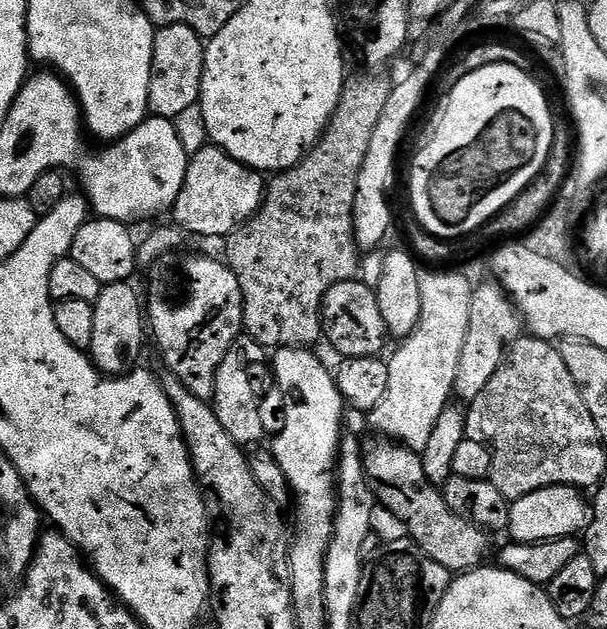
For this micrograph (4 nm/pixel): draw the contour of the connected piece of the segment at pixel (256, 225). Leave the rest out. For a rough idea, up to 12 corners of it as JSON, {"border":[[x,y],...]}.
{"border":[[348,77],[319,143],[227,235],[246,337],[314,347],[358,275],[357,180],[392,83]]}

